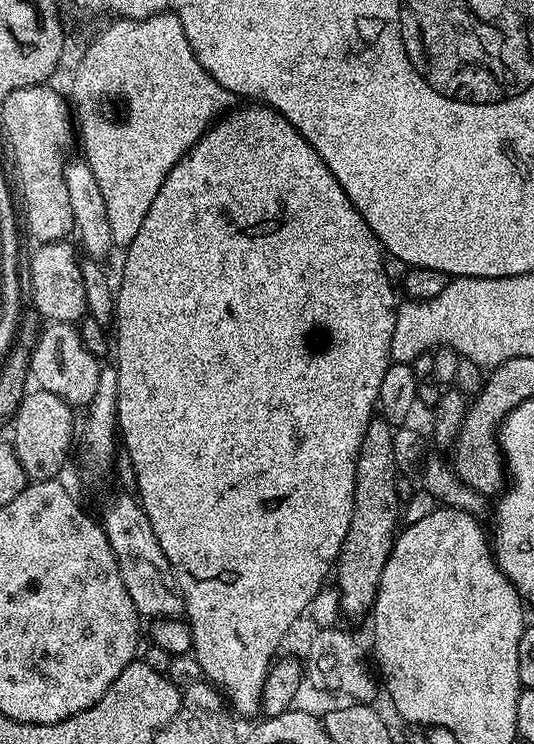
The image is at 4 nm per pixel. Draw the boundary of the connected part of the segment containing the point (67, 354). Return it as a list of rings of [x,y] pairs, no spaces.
[[[49,323],[47,327],[36,339],[32,351],[31,379],[35,387],[42,392],[58,394],[58,398],[62,398],[70,405],[87,406],[94,398],[94,390],[97,389],[101,361],[96,361],[95,354],[84,345],[75,323]]]

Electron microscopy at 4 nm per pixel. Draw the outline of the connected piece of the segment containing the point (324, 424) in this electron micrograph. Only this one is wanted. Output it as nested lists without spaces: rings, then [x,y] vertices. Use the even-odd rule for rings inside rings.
[[[267,106],[248,107],[252,108],[238,109],[239,107],[237,107],[235,110],[229,111],[223,118],[217,119],[212,127],[204,133],[203,138],[194,144],[188,154],[177,162],[174,170],[170,170],[166,182],[162,182],[162,190],[158,190],[154,202],[150,202],[150,214],[146,214],[141,228],[138,229],[138,234],[134,237],[134,242],[130,242],[130,246],[123,253],[124,273],[120,276],[120,284],[118,280],[116,314],[114,317],[114,329],[116,328],[114,361],[118,372],[116,414],[118,436],[122,441],[122,447],[130,452],[130,462],[133,463],[134,474],[136,475],[135,491],[138,493],[140,505],[146,510],[146,518],[150,518],[150,526],[154,526],[154,535],[158,538],[158,546],[162,546],[162,554],[166,554],[166,558],[176,575],[176,585],[180,587],[180,594],[184,598],[186,623],[188,629],[192,632],[191,655],[196,656],[197,666],[204,671],[203,679],[226,693],[227,699],[230,701],[231,711],[237,717],[239,717],[238,715],[257,715],[256,717],[261,715],[264,680],[267,677],[268,669],[274,663],[274,657],[280,652],[278,651],[280,643],[283,642],[284,635],[295,626],[296,619],[311,606],[312,599],[319,594],[324,579],[327,576],[329,579],[335,562],[340,556],[340,547],[346,538],[346,530],[350,530],[350,518],[354,510],[358,446],[366,434],[366,426],[372,421],[374,413],[377,411],[382,374],[386,374],[388,365],[392,360],[390,342],[394,338],[394,322],[396,321],[396,309],[398,307],[396,292],[392,289],[387,274],[384,273],[386,256],[381,249],[380,240],[370,230],[370,226],[364,221],[362,214],[354,206],[354,202],[350,202],[350,198],[346,198],[346,190],[342,190],[342,186],[338,186],[338,178],[334,178],[334,174],[330,174],[326,162],[322,162],[322,158],[314,150],[314,146],[310,146],[310,142],[306,142],[306,138],[302,138],[300,131],[282,113],[275,112],[273,108]]]

